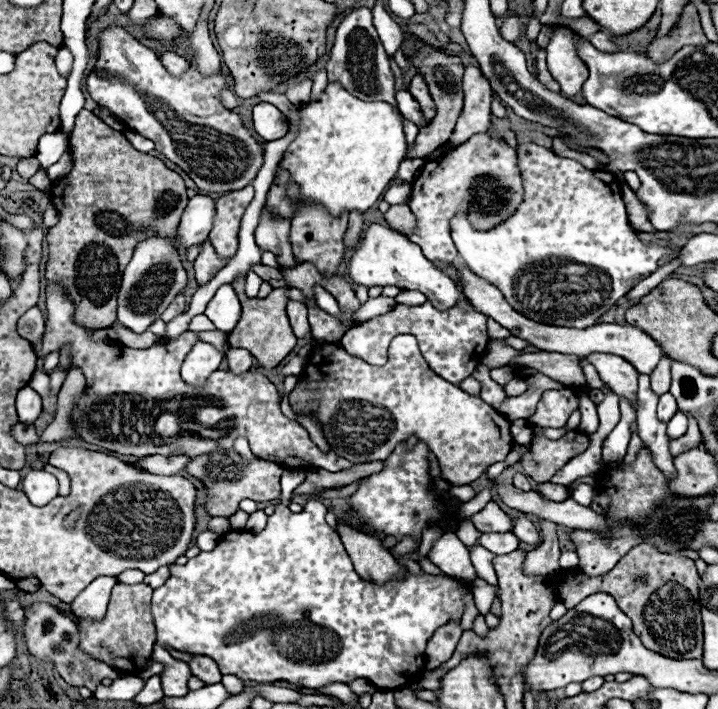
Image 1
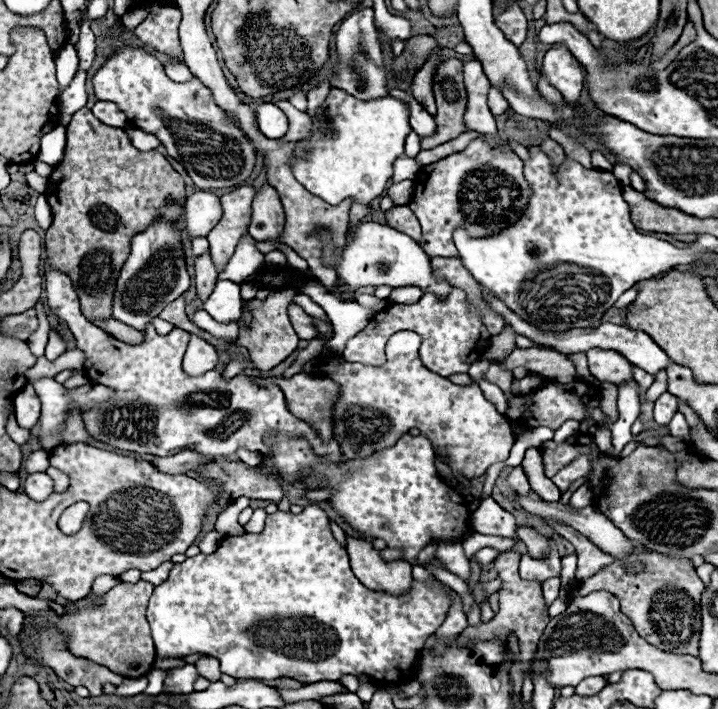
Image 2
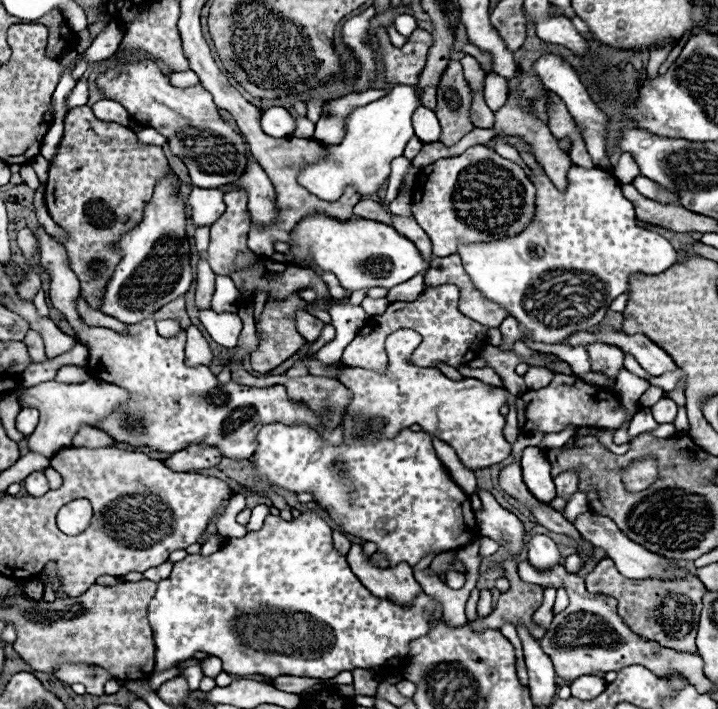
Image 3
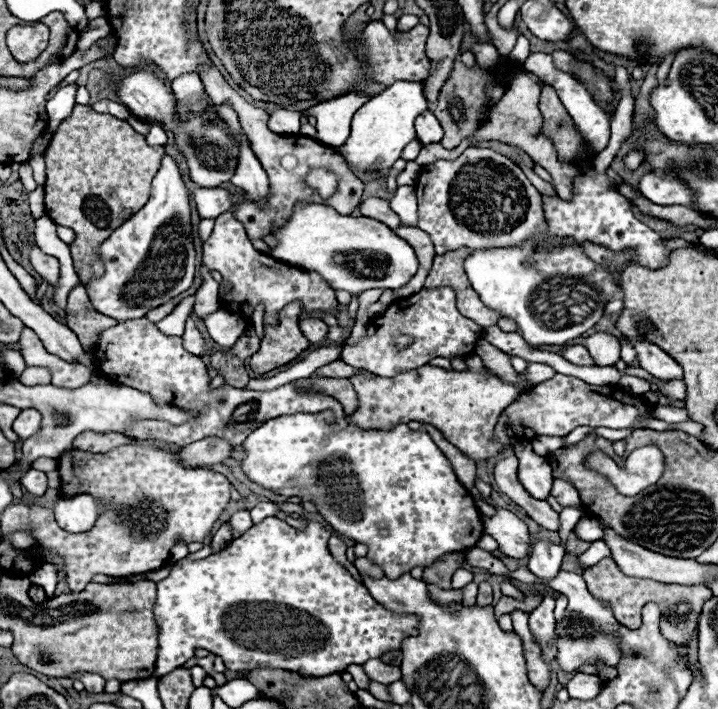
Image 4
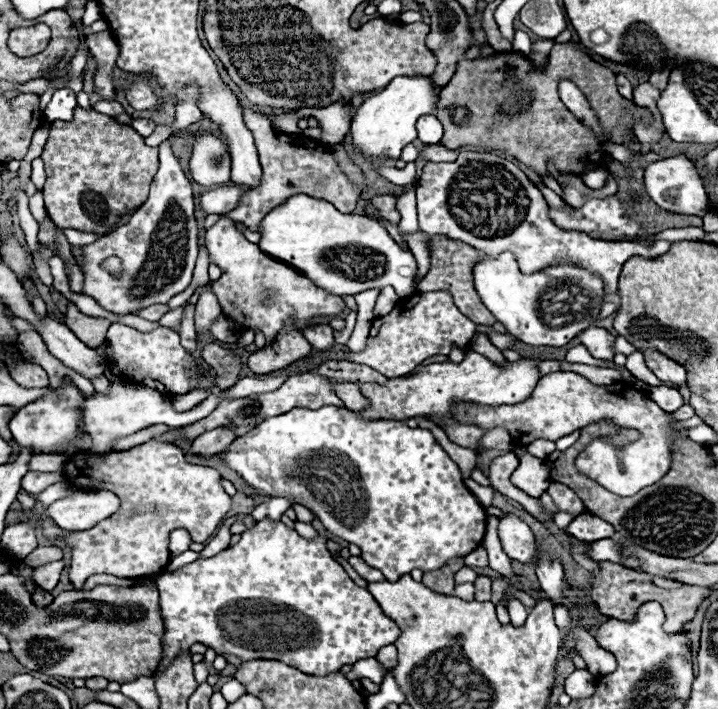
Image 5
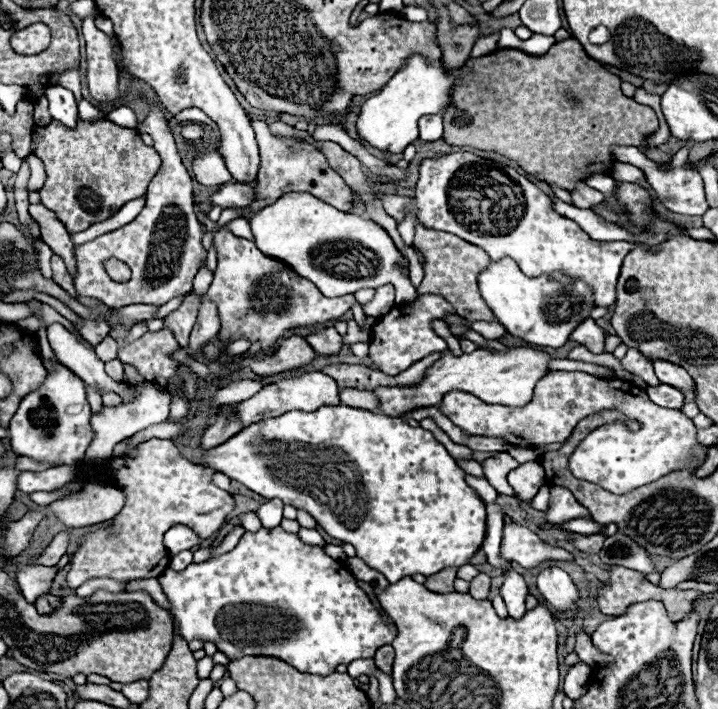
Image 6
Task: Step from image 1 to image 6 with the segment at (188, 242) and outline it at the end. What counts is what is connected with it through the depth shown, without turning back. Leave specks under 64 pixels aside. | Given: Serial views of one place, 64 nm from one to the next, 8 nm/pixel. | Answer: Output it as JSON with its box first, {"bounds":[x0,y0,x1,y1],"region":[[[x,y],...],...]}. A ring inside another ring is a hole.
{"bounds":[212,184,256,208],"region":[[[224,184],[222,190],[212,194],[212,206],[232,208],[232,206],[250,206],[256,198],[254,184]]]}

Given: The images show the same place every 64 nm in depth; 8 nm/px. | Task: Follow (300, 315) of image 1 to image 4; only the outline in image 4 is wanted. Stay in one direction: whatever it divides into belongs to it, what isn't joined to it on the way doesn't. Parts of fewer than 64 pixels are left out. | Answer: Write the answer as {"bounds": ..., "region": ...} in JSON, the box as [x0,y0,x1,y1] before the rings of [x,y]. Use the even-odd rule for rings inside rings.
{"bounds":[300,318,328,346],"region":[[[316,318],[302,320],[300,322],[300,330],[316,346],[322,346],[324,340],[326,340],[326,336],[328,336],[328,326],[322,320],[316,320]]]}

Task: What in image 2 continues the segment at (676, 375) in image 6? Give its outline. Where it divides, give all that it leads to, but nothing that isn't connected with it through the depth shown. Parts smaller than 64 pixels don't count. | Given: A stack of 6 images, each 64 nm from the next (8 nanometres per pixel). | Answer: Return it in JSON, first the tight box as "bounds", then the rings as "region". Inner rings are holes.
{"bounds":[482,290,672,374],"region":[[[482,290],[484,298],[490,302],[490,306],[502,314],[502,318],[514,326],[514,330],[522,336],[528,336],[530,340],[534,340],[536,344],[542,344],[542,346],[552,346],[554,350],[562,352],[562,354],[570,354],[570,352],[586,352],[590,348],[610,348],[610,350],[616,350],[620,352],[622,356],[626,356],[632,364],[640,366],[642,370],[650,372],[650,374],[658,374],[660,370],[668,368],[672,364],[672,360],[666,356],[666,352],[662,352],[662,348],[658,348],[658,344],[654,344],[654,340],[650,340],[650,336],[646,336],[644,332],[638,332],[638,330],[628,330],[626,326],[616,326],[616,324],[610,324],[610,322],[602,322],[598,324],[598,328],[572,328],[570,332],[560,332],[560,334],[550,334],[550,332],[542,332],[538,328],[530,328],[530,324],[522,322],[520,316],[514,316],[514,312],[510,312],[510,308],[506,308],[496,296],[490,296],[486,290]]]}

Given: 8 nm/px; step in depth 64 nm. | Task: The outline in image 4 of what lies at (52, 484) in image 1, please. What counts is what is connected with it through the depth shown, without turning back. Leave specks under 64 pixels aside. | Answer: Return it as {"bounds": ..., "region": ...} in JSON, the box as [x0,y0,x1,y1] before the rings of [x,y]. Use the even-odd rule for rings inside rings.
{"bounds":[20,468,48,496],"region":[[[30,468],[30,472],[26,472],[20,480],[20,484],[26,488],[26,492],[34,494],[34,496],[42,496],[48,488],[48,476],[40,470],[34,470]]]}

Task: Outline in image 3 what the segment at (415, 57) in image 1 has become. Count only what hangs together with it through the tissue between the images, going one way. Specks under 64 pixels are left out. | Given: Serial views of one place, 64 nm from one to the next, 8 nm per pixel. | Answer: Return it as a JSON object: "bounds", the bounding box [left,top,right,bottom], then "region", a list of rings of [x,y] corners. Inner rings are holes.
{"bounds":[434,60,474,146],"region":[[[450,60],[440,84],[438,84],[438,106],[434,108],[442,126],[442,144],[454,146],[464,134],[474,130],[470,122],[470,108],[474,90],[464,78],[458,60]]]}

